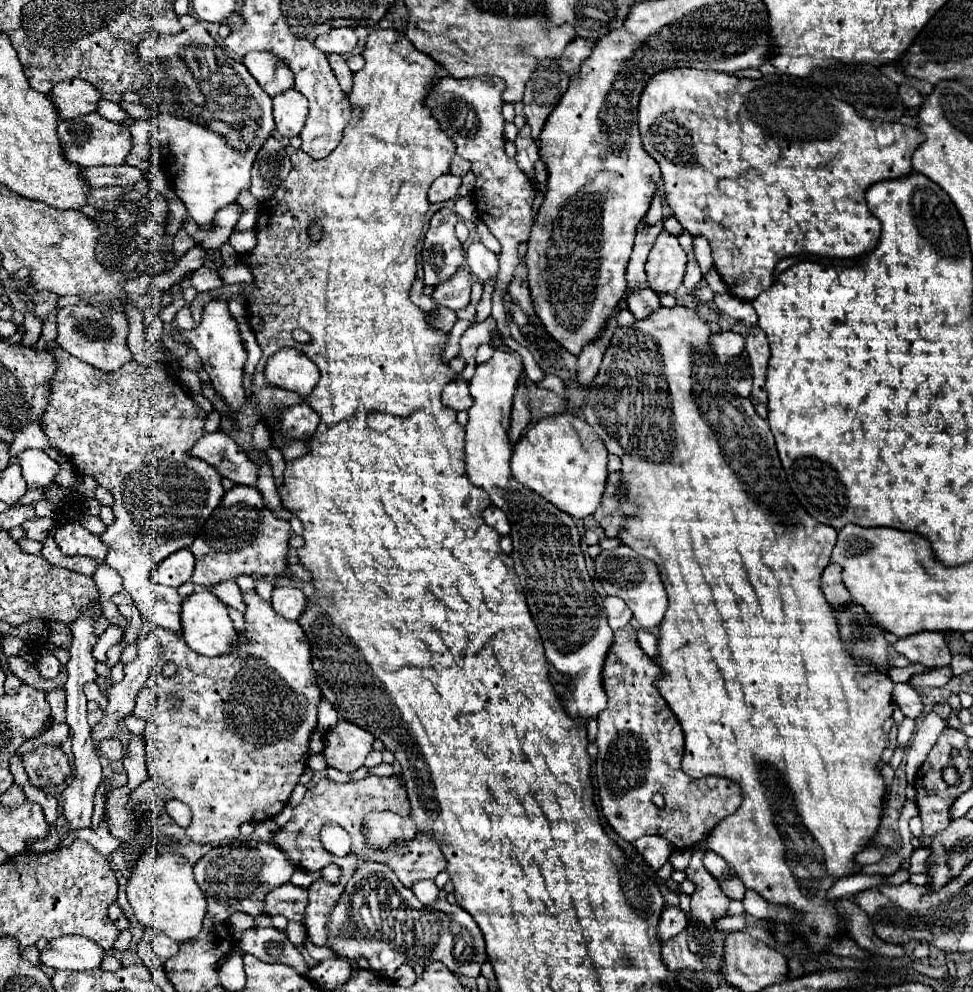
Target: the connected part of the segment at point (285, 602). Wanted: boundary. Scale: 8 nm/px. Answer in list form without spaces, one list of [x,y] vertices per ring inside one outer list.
[[[283,586],[283,588],[273,590],[271,604],[273,604],[275,612],[285,616],[287,620],[299,620],[301,614],[305,612],[307,598],[305,598],[305,594],[301,590],[291,588],[291,586]]]

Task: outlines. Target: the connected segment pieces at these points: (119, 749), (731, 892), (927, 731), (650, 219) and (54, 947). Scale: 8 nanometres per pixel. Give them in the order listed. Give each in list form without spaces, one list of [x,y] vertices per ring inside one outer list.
[[[111,738],[99,744],[99,750],[103,756],[107,756],[109,760],[121,760],[123,758],[123,744],[119,738]]]
[[[731,874],[731,876],[725,876],[721,882],[721,888],[725,890],[725,894],[731,898],[731,900],[741,900],[743,894],[747,892],[747,886],[737,878],[737,874]]]
[[[935,712],[923,714],[917,720],[913,742],[911,742],[911,746],[907,750],[907,756],[905,756],[905,772],[907,772],[909,784],[913,784],[919,766],[925,762],[929,750],[933,748],[933,744],[935,744],[937,736],[941,734],[943,728],[945,728],[945,724],[943,724],[943,720]]]
[[[655,196],[651,202],[651,210],[643,218],[643,222],[645,224],[657,224],[657,220],[661,220],[661,218],[663,218],[663,214],[661,214],[661,200],[659,200],[659,196]]]
[[[63,936],[47,944],[41,962],[55,970],[99,970],[105,950],[81,936]]]

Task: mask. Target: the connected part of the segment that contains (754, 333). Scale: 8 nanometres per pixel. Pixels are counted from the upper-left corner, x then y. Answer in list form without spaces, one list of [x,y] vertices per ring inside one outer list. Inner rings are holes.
[[[753,326],[747,336],[747,354],[749,362],[753,366],[753,390],[751,390],[751,402],[753,404],[767,404],[765,394],[765,372],[767,372],[767,360],[769,360],[769,344],[767,336],[759,326]]]

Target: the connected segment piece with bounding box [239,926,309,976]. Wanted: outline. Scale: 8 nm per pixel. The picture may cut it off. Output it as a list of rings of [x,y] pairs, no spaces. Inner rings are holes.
[[[249,928],[243,932],[243,938],[239,942],[241,950],[245,954],[253,954],[263,962],[281,962],[297,968],[299,974],[307,976],[309,966],[305,964],[299,950],[289,942],[287,934],[277,928]]]

